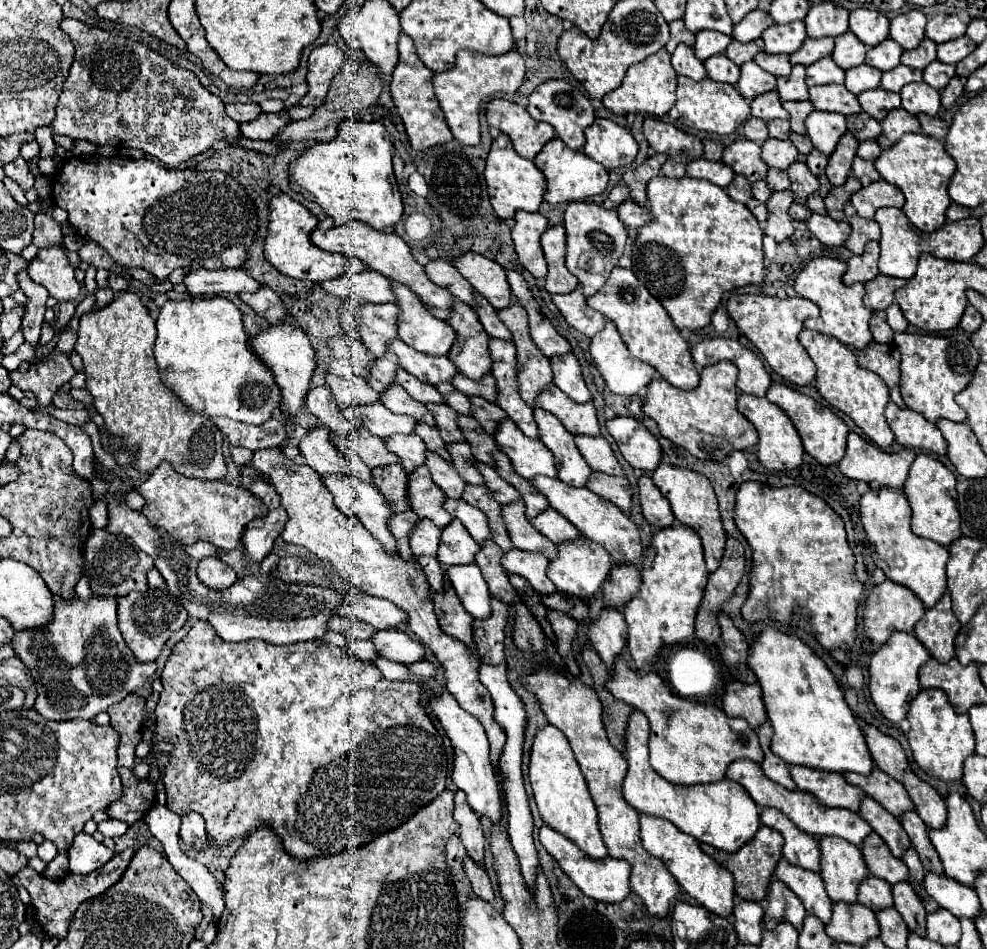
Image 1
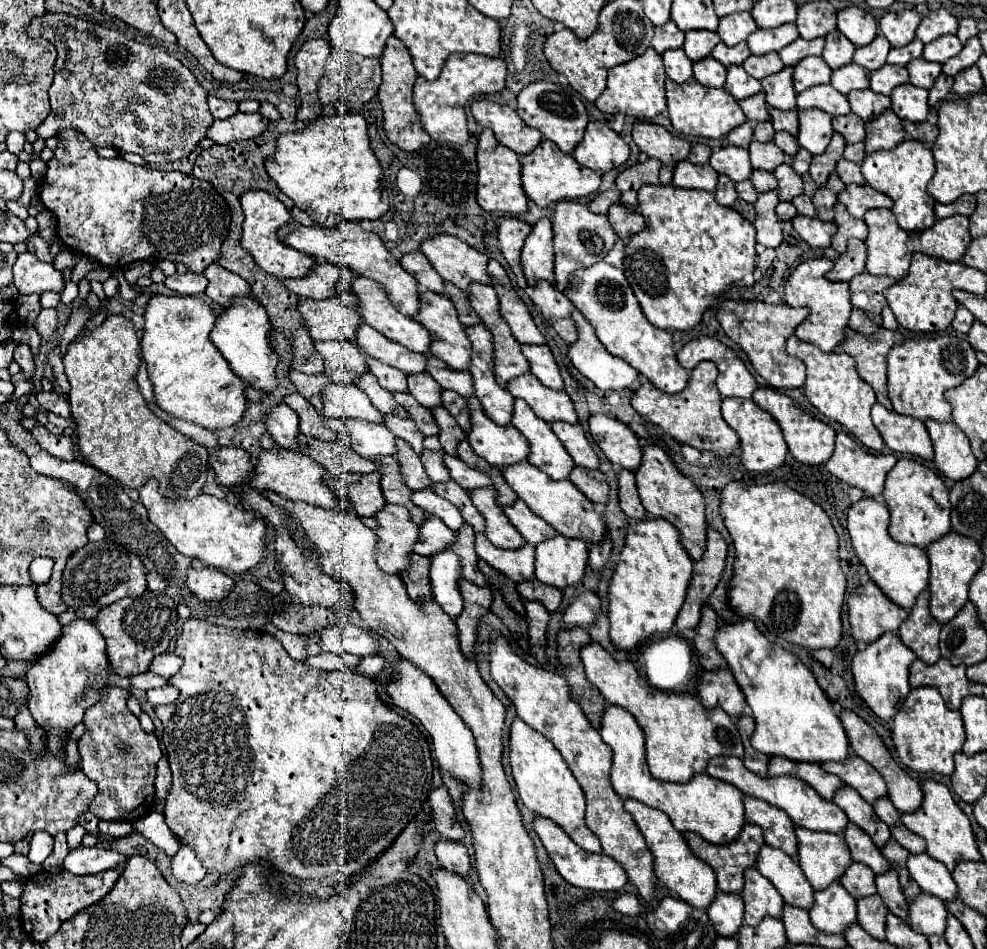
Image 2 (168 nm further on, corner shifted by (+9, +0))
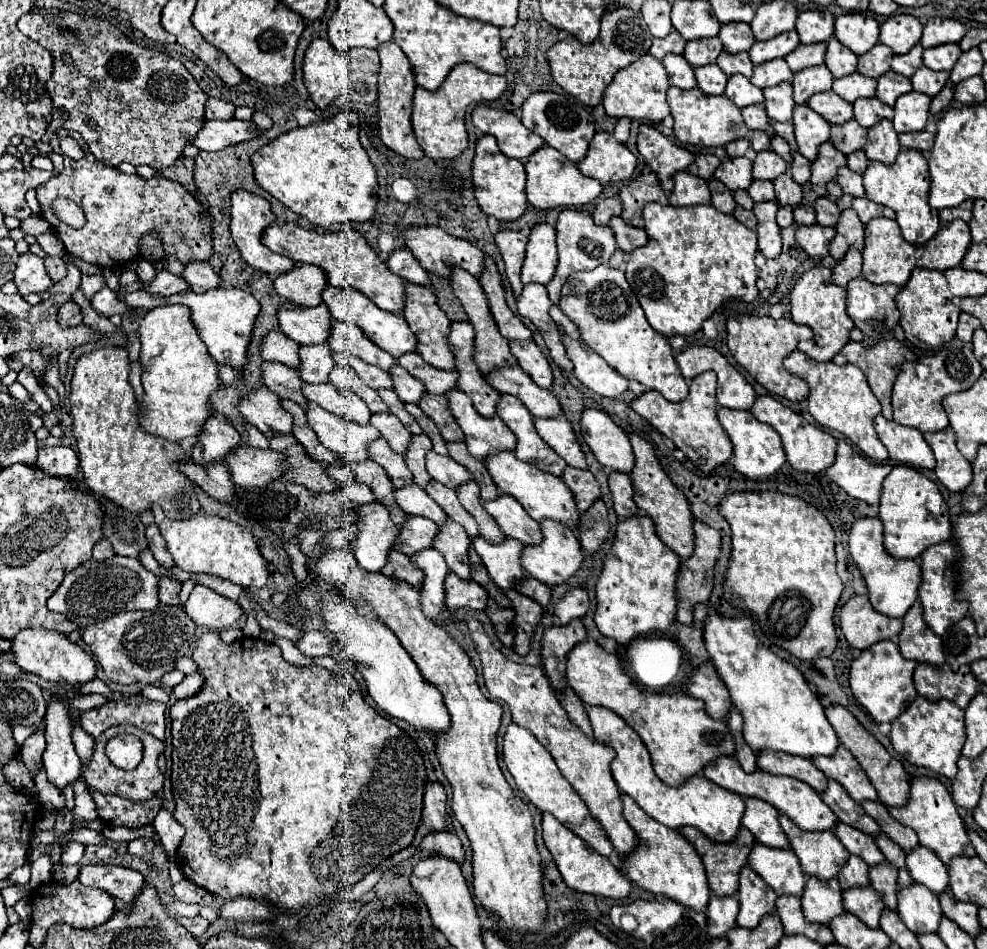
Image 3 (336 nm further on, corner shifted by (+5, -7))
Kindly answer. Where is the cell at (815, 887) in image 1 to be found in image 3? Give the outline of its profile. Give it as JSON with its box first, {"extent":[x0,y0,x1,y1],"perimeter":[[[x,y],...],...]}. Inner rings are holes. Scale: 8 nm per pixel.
{"extent":[748,844,806,898],"perimeter":[[[754,844],[748,864],[778,896],[802,898],[806,876],[792,850],[774,850],[770,846]]]}

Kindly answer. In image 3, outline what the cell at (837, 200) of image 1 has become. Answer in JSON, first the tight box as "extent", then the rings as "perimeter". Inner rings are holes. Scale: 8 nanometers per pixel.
{"extent":[814,198,840,226],"perimeter":[[[818,198],[816,204],[814,204],[814,210],[816,210],[816,222],[820,226],[836,226],[838,218],[840,218],[840,208],[836,206],[834,198]]]}

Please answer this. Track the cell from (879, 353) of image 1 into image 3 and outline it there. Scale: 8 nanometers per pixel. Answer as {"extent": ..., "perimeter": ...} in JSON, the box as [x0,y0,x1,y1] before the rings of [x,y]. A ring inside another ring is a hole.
{"extent":[834,338,916,420],"perimeter":[[[888,338],[888,340],[880,340],[876,346],[872,348],[866,348],[862,342],[848,342],[836,356],[834,356],[834,362],[836,364],[856,364],[864,376],[868,378],[868,384],[870,384],[870,390],[874,392],[874,396],[878,398],[878,402],[882,404],[882,416],[886,420],[892,420],[892,408],[890,408],[890,392],[892,392],[892,386],[894,386],[894,380],[896,380],[896,374],[898,374],[898,368],[902,362],[906,360],[916,360],[916,354],[904,344],[904,342],[898,342],[896,338]]]}

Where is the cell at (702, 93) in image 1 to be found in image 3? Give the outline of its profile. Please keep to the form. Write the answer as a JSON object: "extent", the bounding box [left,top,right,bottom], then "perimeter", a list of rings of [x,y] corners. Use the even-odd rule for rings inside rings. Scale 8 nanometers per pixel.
{"extent":[668,86,748,148],"perimeter":[[[670,86],[668,104],[674,118],[674,134],[684,144],[710,148],[710,146],[726,146],[732,140],[748,136],[748,128],[746,128],[746,122],[742,120],[740,108],[736,104],[730,104],[726,96],[708,96],[698,88],[680,90]]]}

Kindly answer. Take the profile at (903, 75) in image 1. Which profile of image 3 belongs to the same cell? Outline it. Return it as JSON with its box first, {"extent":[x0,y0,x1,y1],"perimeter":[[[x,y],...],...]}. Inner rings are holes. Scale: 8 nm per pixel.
{"extent":[876,72,912,106],"perimeter":[[[886,72],[884,76],[878,78],[878,88],[876,88],[876,98],[886,102],[888,106],[894,106],[896,98],[900,94],[906,94],[912,90],[912,82],[910,78],[902,76],[902,74],[896,74],[896,72]]]}

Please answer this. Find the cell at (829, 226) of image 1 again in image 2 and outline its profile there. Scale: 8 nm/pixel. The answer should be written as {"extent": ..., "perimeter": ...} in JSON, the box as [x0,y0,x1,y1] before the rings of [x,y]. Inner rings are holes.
{"extent":[792,215,836,247],"perimeter":[[[796,215],[792,219],[792,225],[810,247],[830,247],[830,239],[836,233],[834,223],[824,223],[820,219],[810,219],[804,215]]]}

